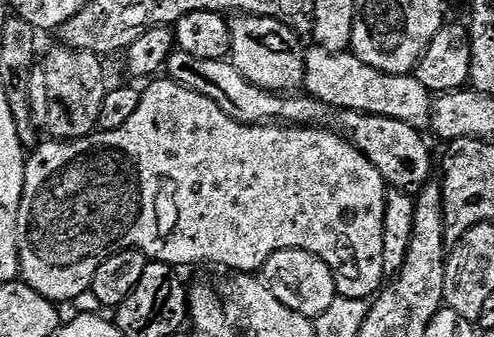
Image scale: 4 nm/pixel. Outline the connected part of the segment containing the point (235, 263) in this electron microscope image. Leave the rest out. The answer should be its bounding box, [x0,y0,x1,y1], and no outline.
[19,76,389,304]

